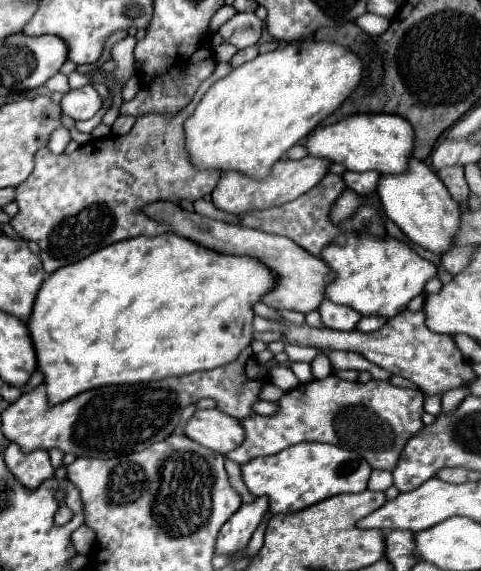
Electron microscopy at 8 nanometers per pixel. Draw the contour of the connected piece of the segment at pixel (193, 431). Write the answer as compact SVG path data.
M196 410L184 426L184 434L220 454L228 454L242 444L244 430L236 418L220 410Z

